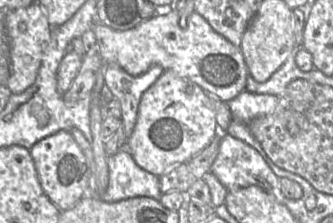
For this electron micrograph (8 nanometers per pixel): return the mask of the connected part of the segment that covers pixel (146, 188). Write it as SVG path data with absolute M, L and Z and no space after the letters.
M120 150L108 157L109 183L102 194L108 202L132 197L160 199L160 178L141 168L128 150Z

